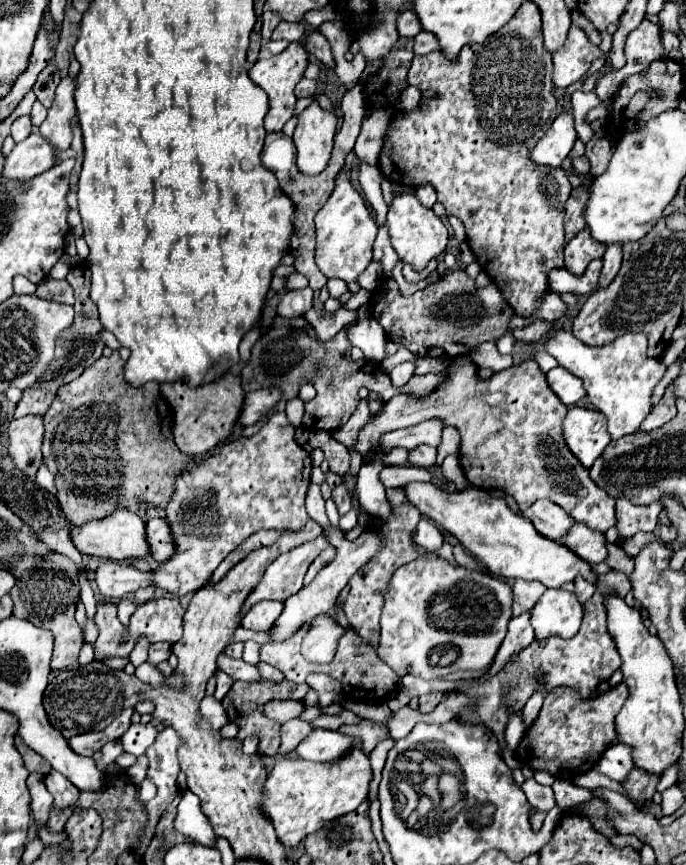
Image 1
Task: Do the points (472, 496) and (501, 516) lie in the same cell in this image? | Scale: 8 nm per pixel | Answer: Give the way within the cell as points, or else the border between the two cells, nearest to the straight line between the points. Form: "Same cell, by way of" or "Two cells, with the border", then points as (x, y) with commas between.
Same cell, by way of (503, 511)

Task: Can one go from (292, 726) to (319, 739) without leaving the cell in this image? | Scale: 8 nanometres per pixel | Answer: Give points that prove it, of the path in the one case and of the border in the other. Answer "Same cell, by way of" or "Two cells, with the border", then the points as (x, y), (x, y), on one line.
Two cells, with the border (292, 755), (296, 746), (316, 728)

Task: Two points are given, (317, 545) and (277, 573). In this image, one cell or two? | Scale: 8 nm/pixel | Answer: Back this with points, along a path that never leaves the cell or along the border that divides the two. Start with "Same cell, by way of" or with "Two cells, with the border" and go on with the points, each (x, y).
Same cell, by way of (296, 561)

